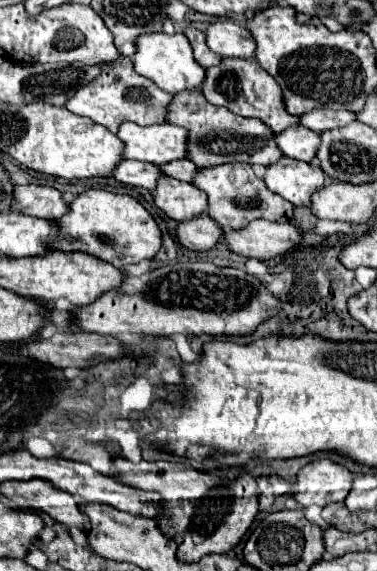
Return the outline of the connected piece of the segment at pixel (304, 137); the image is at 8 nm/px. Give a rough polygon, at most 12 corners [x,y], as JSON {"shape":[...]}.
{"shape":[[301,124],[277,134],[289,158],[311,162],[321,136]]}

